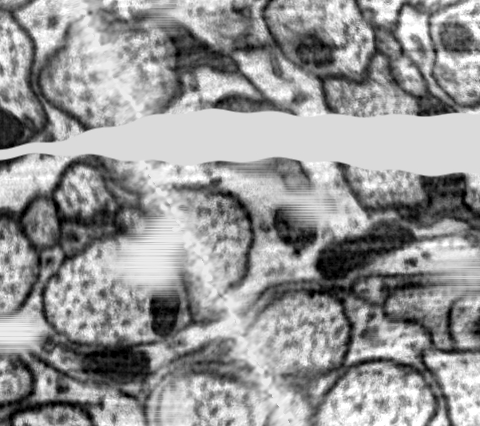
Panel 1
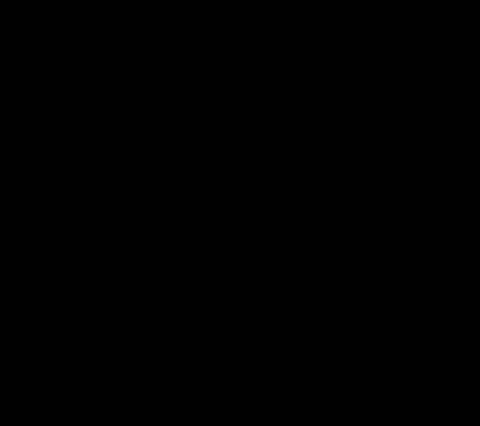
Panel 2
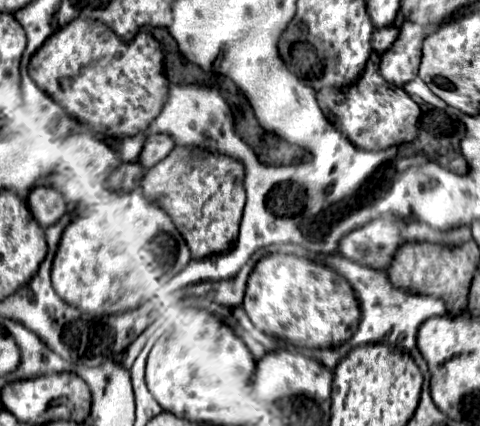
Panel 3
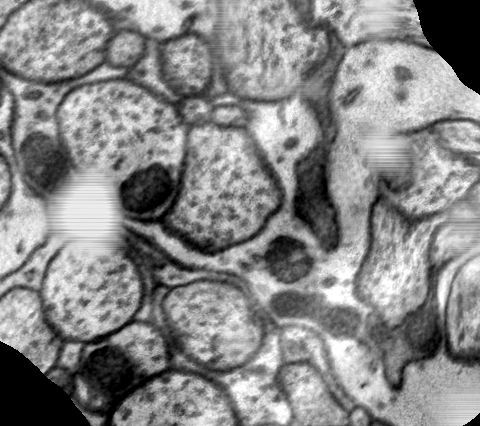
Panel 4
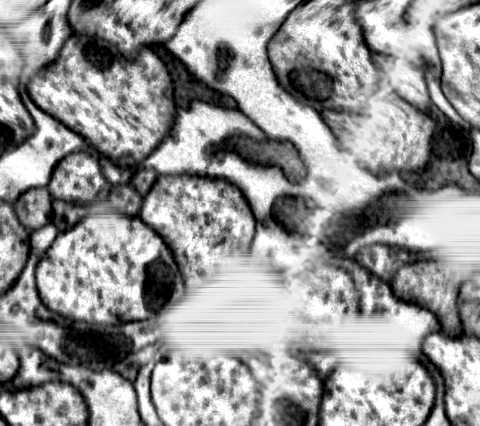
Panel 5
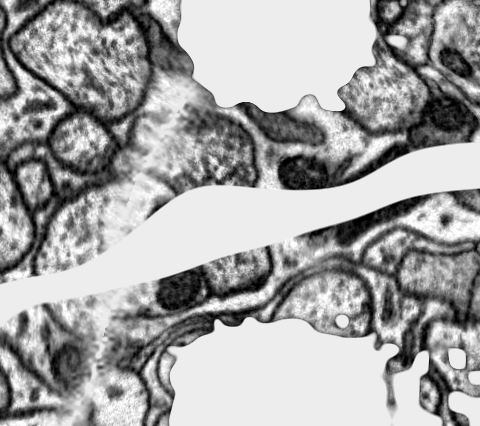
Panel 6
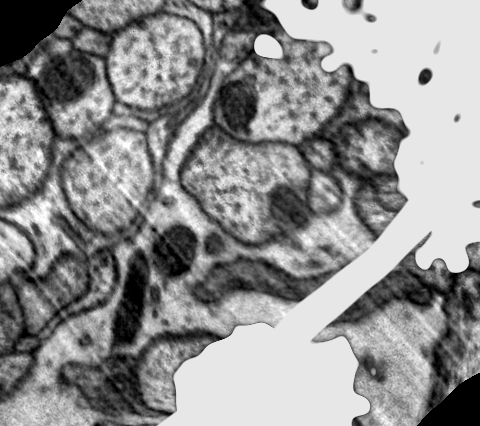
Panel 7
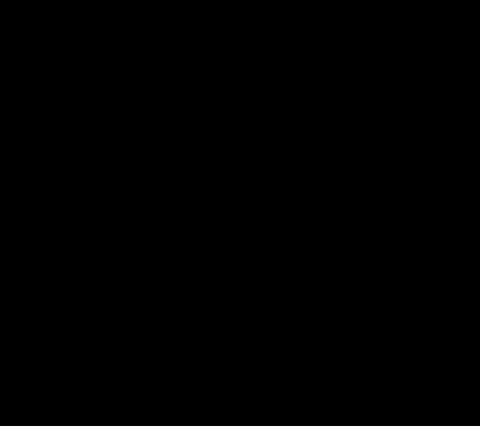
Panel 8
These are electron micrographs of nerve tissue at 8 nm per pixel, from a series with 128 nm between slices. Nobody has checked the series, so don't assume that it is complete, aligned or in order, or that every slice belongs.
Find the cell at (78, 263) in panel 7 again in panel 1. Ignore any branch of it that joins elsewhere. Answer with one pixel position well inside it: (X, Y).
(429, 305)

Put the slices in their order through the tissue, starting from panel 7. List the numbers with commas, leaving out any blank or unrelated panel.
7, 6, 3, 4, 5, 1

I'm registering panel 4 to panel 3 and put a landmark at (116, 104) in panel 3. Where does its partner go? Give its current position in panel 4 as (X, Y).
(254, 53)

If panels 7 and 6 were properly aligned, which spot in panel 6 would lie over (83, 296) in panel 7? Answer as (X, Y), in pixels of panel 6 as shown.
(421, 247)

